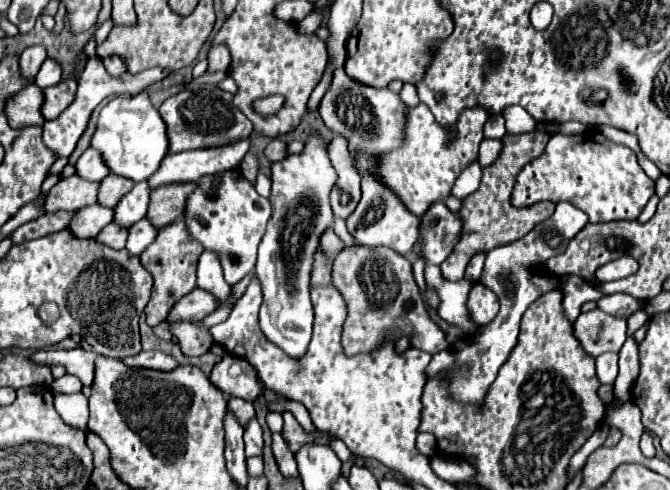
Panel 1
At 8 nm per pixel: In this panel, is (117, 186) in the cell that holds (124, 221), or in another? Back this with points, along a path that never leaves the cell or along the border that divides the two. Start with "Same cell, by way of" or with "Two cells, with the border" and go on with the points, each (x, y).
Two cells, with the border (113, 209), (117, 206), (117, 203), (119, 203), (119, 201), (127, 193), (129, 193), (131, 189), (133, 189), (133, 187), (136, 184)

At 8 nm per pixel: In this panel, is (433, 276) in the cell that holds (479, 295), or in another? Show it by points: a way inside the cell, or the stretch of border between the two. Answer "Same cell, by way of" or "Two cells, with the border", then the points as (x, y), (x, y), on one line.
Two cells, with the border (473, 282), (473, 286), (469, 291), (467, 299), (468, 320), (471, 320), (472, 324), (475, 324), (479, 327)

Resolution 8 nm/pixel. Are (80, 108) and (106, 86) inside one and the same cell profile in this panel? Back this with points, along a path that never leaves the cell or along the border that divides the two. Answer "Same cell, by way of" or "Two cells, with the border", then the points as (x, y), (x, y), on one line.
Same cell, by way of (86, 92)

